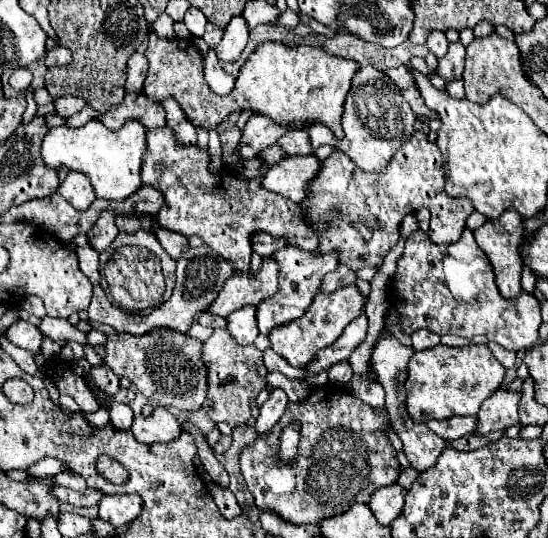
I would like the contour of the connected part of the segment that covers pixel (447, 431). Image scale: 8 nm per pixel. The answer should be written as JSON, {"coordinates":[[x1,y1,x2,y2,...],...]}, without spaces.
{"coordinates":[[454,416,454,418,444,418,444,420,432,420,426,426,444,440,456,440,456,438,472,434,472,430,476,428,476,418,474,416]]}

